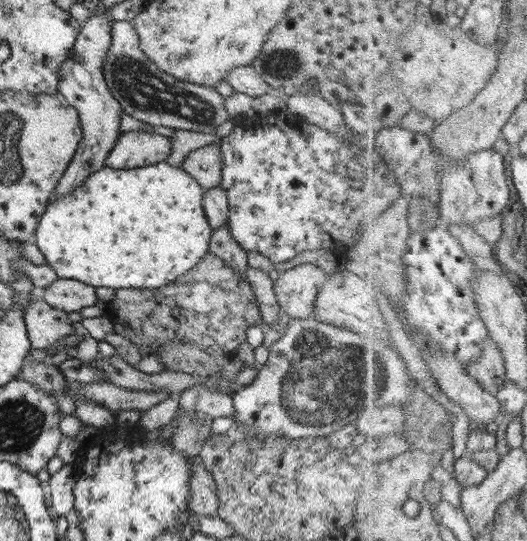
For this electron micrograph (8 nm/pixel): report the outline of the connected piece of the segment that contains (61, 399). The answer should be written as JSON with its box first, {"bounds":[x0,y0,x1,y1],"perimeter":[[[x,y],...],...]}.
{"bounds":[16,359,76,414],"perimeter":[[[25,359],[16,379],[26,381],[42,389],[45,393],[51,394],[63,414],[74,413],[76,408],[74,401],[66,393],[66,381],[58,367],[32,363],[31,360]]]}

